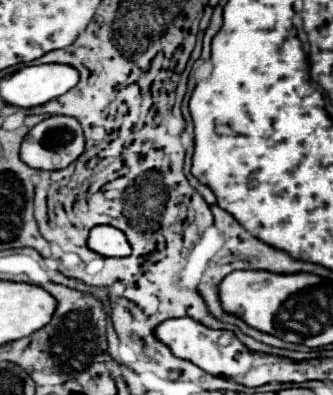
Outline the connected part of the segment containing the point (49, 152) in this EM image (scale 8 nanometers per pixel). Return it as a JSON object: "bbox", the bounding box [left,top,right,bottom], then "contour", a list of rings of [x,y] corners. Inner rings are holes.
{"bbox":[20,115,84,171],"contour":[[[50,115],[48,119],[40,121],[34,129],[28,131],[20,147],[20,159],[32,169],[58,171],[74,163],[82,155],[82,151],[84,151],[84,131],[80,129],[80,123],[74,117]]]}

